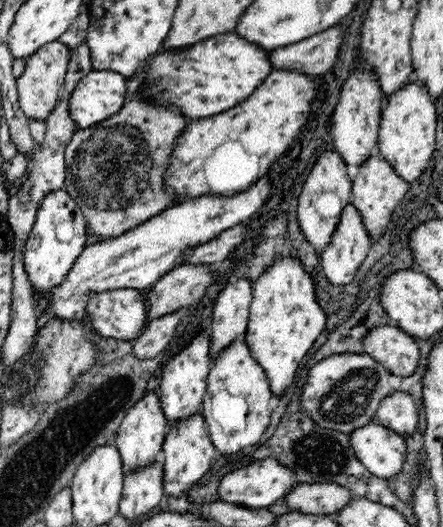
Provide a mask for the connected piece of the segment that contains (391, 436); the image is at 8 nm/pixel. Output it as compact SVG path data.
M369 423L349 433L359 461L375 476L388 480L404 467L406 439L381 424Z

